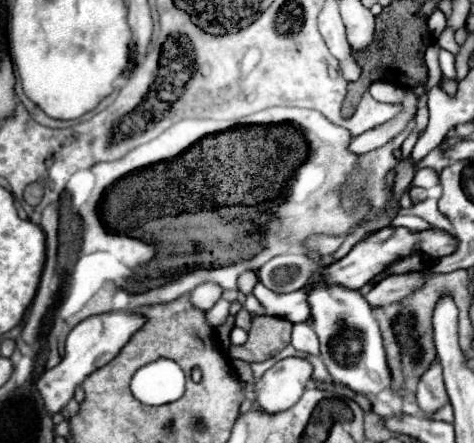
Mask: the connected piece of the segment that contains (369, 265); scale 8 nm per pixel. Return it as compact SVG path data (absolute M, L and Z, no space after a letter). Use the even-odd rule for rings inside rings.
M382 228L376 234L372 234L370 238L358 242L342 260L334 262L330 266L330 278L334 278L334 282L342 282L342 286L350 286L350 288L362 288L366 286L374 276L378 276L380 272L384 272L384 268L388 268L390 264L394 264L398 258L410 256L414 254L426 254L432 260L438 260L442 256L450 256L454 254L458 248L458 238L446 230L440 228L428 228L422 232L412 232L408 228Z

